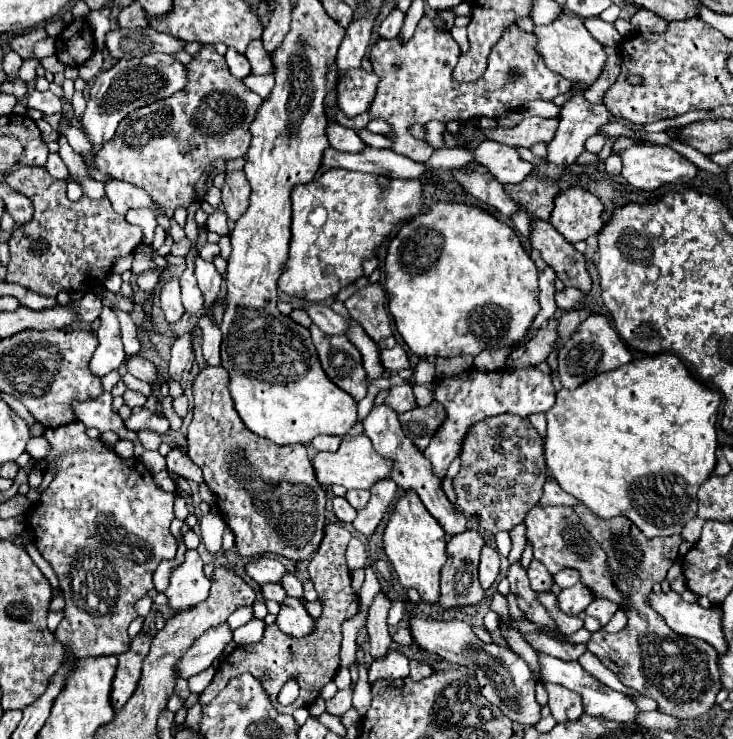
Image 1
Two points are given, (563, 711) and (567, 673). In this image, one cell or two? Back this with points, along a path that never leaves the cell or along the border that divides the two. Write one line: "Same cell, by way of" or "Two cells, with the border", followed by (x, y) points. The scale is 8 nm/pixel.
Two cells, with the border (558, 685), (567, 687), (569, 690), (575, 691), (578, 695), (580, 695), (580, 697), (582, 698), (582, 705), (584, 708), (585, 717)

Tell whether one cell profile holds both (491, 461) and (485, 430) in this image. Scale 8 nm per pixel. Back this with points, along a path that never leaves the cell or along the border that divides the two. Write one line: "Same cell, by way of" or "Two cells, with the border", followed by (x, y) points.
Same cell, by way of (487, 446)

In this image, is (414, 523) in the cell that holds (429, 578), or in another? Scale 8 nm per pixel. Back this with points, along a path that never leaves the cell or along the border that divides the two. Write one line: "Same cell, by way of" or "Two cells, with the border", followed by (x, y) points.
Same cell, by way of (413, 549)

